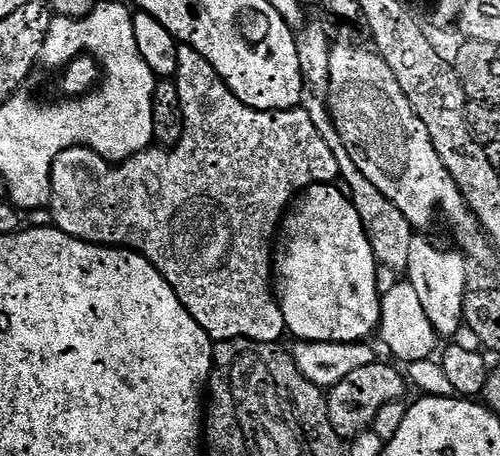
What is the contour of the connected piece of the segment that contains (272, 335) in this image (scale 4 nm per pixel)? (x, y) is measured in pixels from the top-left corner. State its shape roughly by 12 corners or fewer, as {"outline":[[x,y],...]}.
{"outline":[[195,49],[183,134],[51,168],[54,228],[139,253],[212,342],[279,343],[273,242],[337,159]]}

